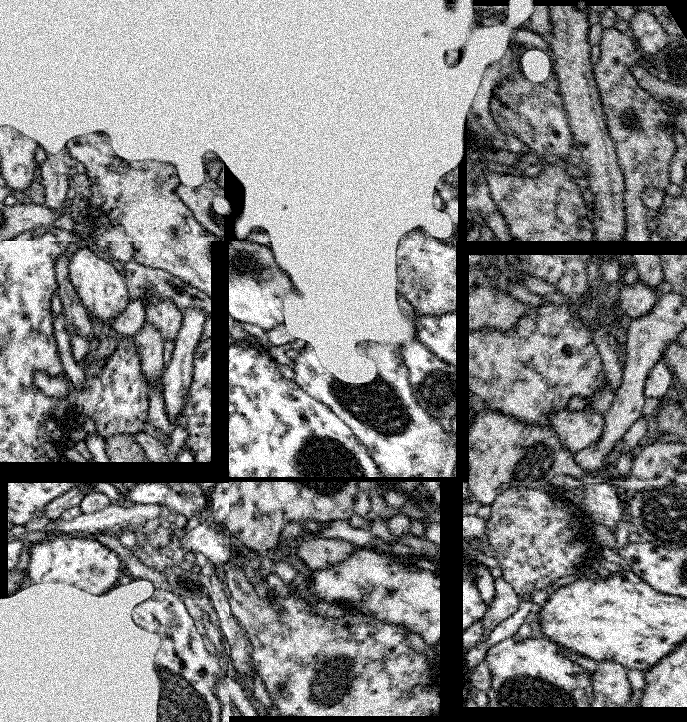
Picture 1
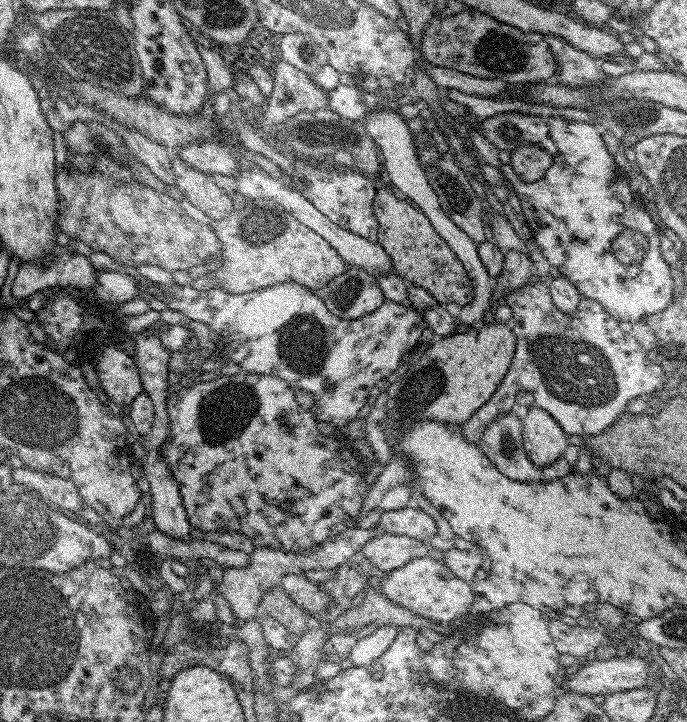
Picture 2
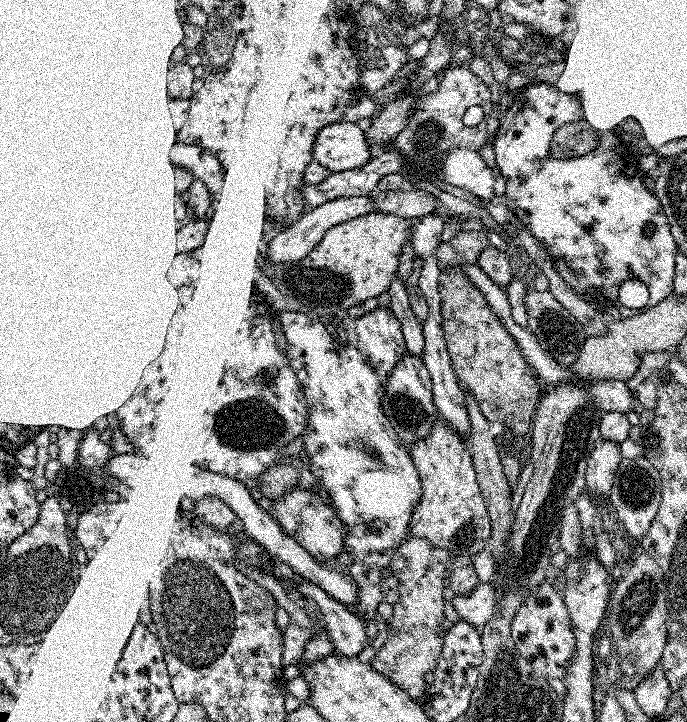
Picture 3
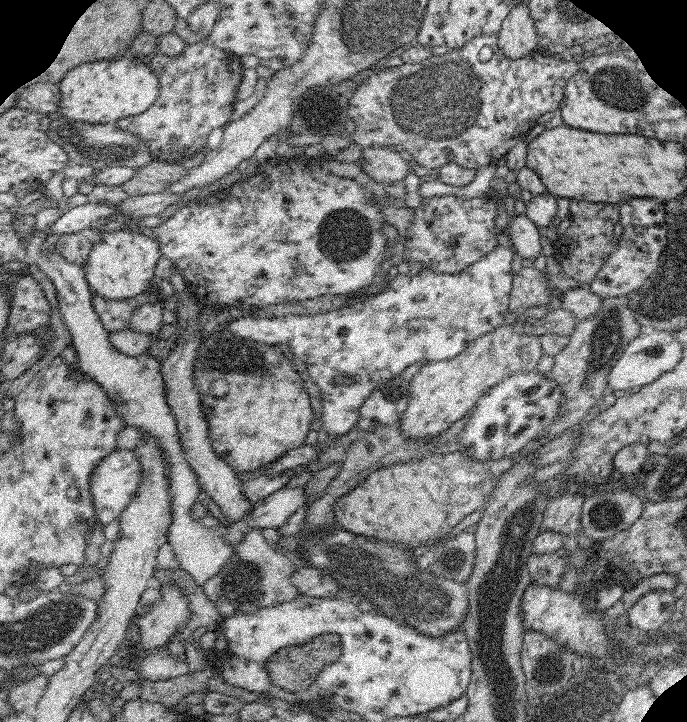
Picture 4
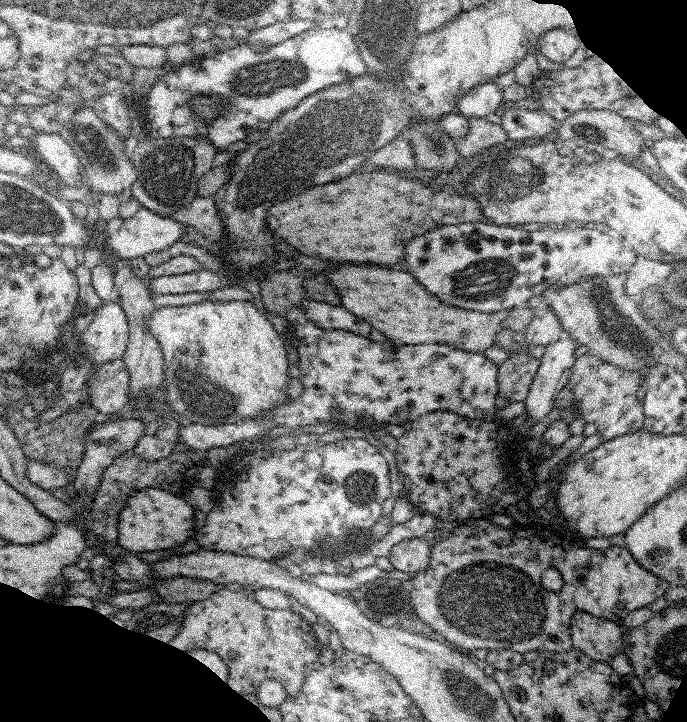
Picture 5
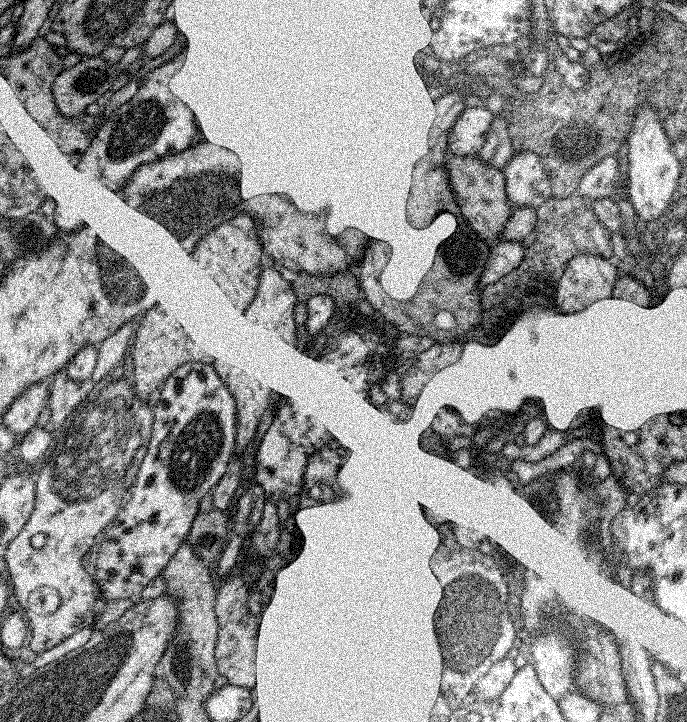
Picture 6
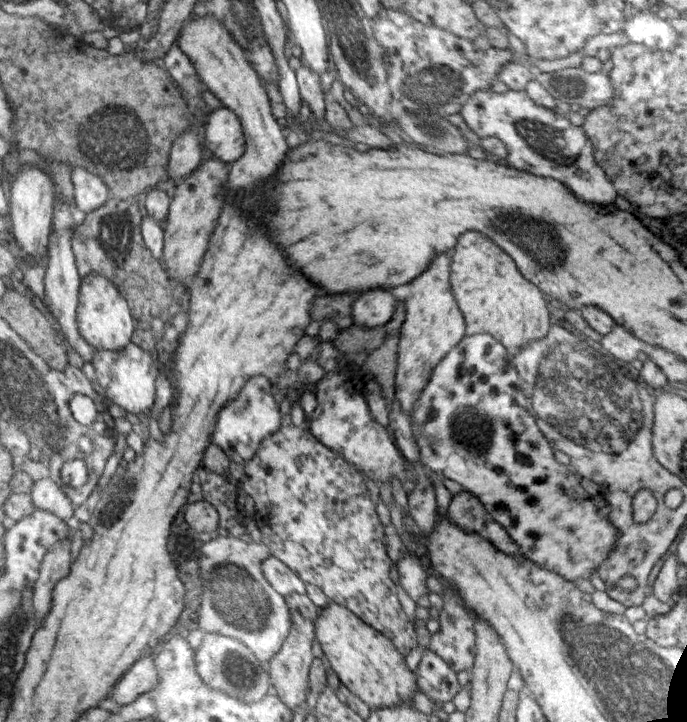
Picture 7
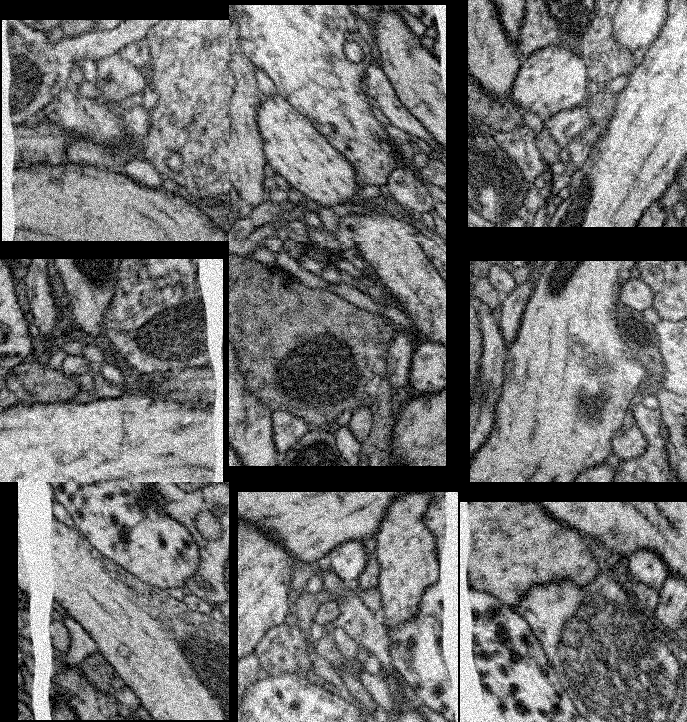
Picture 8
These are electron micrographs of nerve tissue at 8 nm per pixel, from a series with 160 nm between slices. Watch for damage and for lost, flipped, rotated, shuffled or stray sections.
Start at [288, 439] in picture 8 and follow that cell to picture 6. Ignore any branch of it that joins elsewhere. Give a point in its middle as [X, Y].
[598, 183]

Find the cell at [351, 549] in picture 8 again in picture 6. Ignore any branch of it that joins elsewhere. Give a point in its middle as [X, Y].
[321, 306]

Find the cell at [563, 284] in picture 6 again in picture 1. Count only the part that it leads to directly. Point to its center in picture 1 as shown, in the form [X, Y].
[97, 283]

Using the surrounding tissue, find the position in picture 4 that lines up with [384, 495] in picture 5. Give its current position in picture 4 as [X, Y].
[364, 224]

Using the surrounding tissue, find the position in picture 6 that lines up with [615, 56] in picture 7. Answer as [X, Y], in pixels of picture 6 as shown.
[72, 45]

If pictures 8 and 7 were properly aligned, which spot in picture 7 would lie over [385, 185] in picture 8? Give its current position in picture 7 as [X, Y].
[412, 669]

